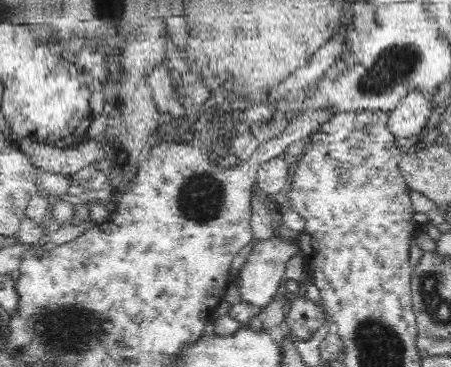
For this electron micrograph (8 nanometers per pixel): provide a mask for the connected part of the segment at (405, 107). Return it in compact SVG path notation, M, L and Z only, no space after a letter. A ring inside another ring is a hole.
M412 91L401 103L389 113L388 127L394 138L414 138L427 128L432 114L433 100Z

